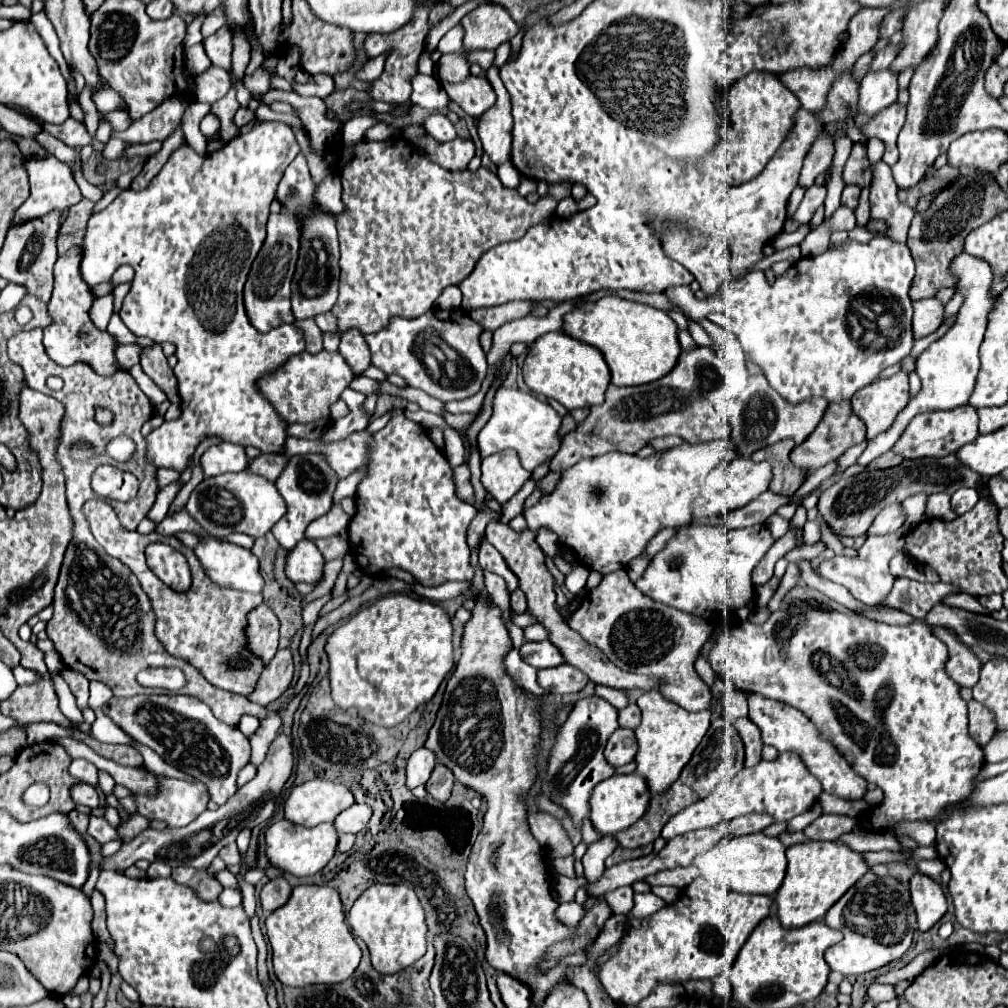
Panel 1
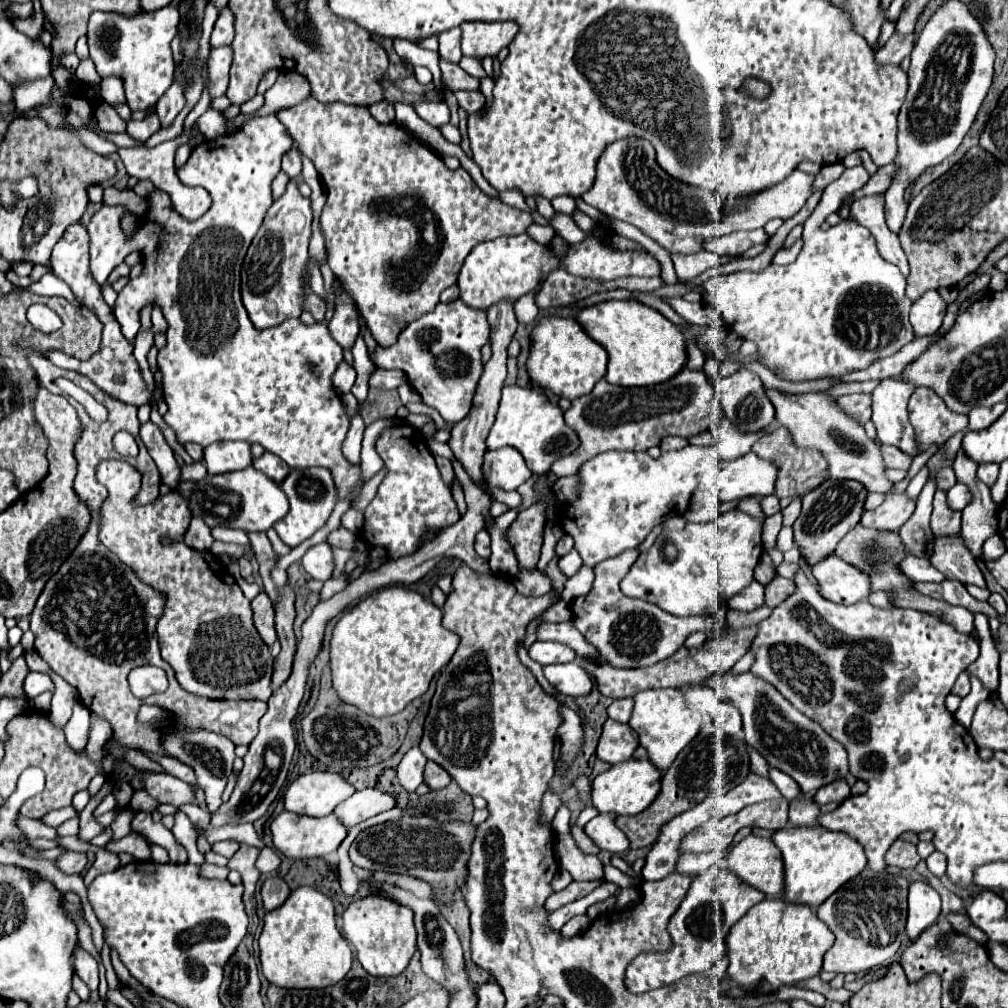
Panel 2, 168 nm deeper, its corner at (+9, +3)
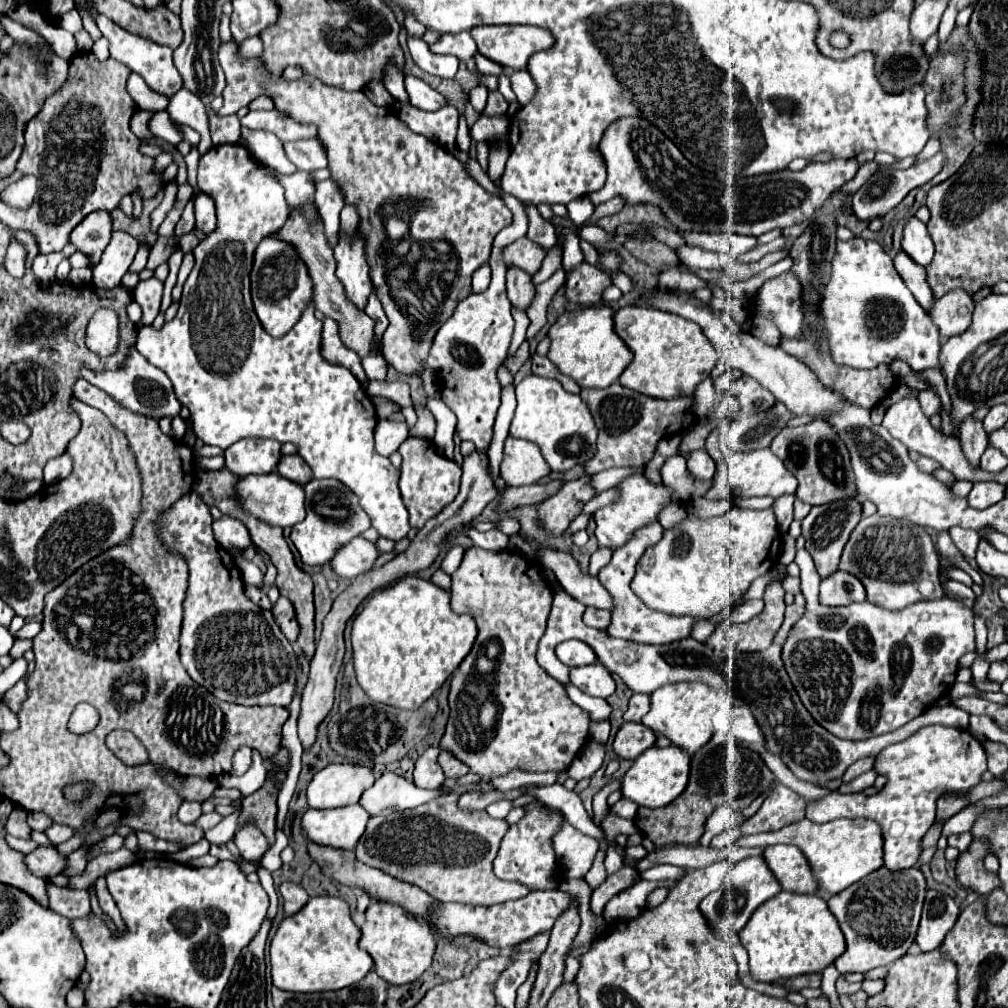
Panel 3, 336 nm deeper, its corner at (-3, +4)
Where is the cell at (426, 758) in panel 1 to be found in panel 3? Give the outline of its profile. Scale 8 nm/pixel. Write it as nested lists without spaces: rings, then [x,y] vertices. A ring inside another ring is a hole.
[[[427,748],[419,760],[415,762],[415,784],[419,788],[427,788],[427,790],[437,790],[441,788],[441,784],[445,782],[443,770],[437,764],[437,756],[439,756],[439,748]]]

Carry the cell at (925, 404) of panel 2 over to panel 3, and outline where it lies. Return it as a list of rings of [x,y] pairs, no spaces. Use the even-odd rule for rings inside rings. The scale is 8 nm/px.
[[[925,390],[925,392],[919,392],[919,404],[921,404],[921,410],[923,414],[929,418],[931,414],[939,414],[941,410],[941,400],[939,396],[935,394],[935,390]]]

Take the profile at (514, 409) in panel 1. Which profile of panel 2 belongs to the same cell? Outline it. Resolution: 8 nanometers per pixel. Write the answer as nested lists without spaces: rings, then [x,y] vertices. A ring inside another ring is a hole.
[[[517,385],[503,387],[499,411],[495,415],[495,423],[487,435],[487,449],[501,449],[501,447],[515,447],[527,467],[539,475],[547,473],[551,463],[563,455],[569,455],[579,445],[575,431],[571,431],[563,421],[563,411],[557,405],[551,405],[549,399],[533,389],[523,389]]]

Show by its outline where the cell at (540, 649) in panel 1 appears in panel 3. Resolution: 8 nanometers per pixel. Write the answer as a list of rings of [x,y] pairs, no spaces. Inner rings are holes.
[[[567,640],[561,642],[557,646],[557,658],[575,668],[575,666],[585,666],[585,664],[595,664],[597,662],[597,654],[591,650],[591,646],[587,646],[585,642],[579,640]]]

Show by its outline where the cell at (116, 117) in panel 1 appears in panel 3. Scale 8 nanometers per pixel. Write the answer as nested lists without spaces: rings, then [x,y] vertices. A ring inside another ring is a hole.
[[[181,88],[175,96],[171,96],[171,104],[169,104],[167,112],[171,114],[171,118],[175,122],[191,126],[193,130],[197,130],[203,136],[201,144],[197,146],[197,150],[199,150],[201,156],[207,150],[213,148],[213,142],[211,142],[211,136],[209,136],[209,120],[207,120],[205,106],[199,100],[199,96],[195,96],[187,88]]]

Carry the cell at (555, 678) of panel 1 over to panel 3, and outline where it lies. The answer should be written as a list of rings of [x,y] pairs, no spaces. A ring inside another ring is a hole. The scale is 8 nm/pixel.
[[[601,662],[571,668],[571,684],[597,698],[609,698],[615,692],[615,680],[611,672],[601,666]]]

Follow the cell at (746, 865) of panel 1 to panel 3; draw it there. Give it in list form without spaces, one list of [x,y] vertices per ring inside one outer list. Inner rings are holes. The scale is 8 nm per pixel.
[[[791,844],[767,846],[763,852],[771,872],[779,878],[783,890],[813,894],[817,892],[817,880],[803,852]]]

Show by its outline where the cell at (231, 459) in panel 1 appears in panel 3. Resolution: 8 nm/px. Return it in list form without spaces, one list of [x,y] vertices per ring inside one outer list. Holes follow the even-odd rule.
[[[243,438],[225,450],[225,466],[239,476],[267,474],[281,460],[281,444],[265,438]]]

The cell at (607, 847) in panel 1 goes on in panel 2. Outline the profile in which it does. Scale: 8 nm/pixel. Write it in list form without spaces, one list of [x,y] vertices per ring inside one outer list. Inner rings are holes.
[[[597,815],[585,825],[587,837],[601,849],[609,853],[623,853],[629,849],[629,839],[615,827],[615,815]]]

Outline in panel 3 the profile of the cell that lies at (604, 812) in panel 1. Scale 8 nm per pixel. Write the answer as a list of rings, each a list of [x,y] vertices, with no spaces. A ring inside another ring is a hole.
[[[673,744],[667,748],[653,746],[645,750],[635,760],[635,764],[627,770],[627,774],[621,780],[623,782],[621,792],[625,798],[631,798],[639,806],[647,806],[647,808],[667,806],[685,790],[687,780],[689,780],[689,768],[691,768],[691,756],[683,748],[673,746]]]

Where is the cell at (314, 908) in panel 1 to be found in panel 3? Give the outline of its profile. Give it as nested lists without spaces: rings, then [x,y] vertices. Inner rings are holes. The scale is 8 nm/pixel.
[[[317,896],[295,914],[287,916],[269,950],[273,986],[287,992],[327,992],[341,990],[359,982],[371,968],[373,958],[357,946],[361,930],[349,916],[349,906],[341,898]]]

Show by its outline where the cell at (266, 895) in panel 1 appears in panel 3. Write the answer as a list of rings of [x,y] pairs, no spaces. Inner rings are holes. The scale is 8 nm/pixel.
[[[291,882],[281,884],[281,896],[285,900],[285,914],[287,916],[297,914],[309,900],[307,892],[299,884],[291,884]]]

